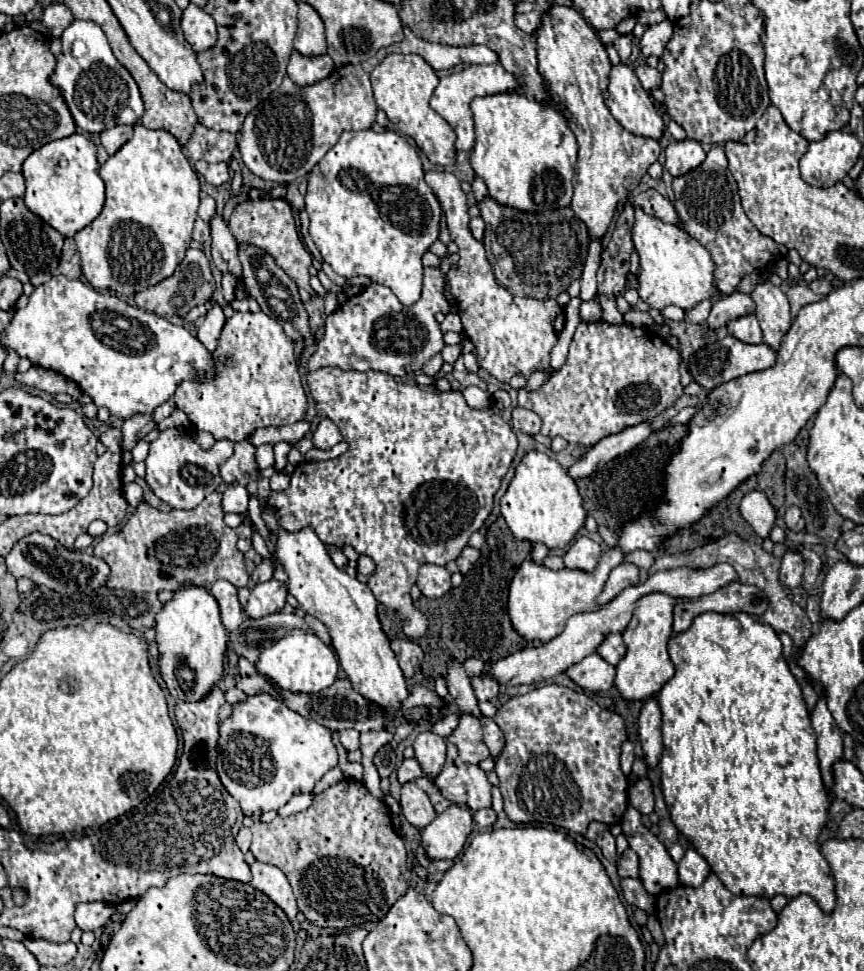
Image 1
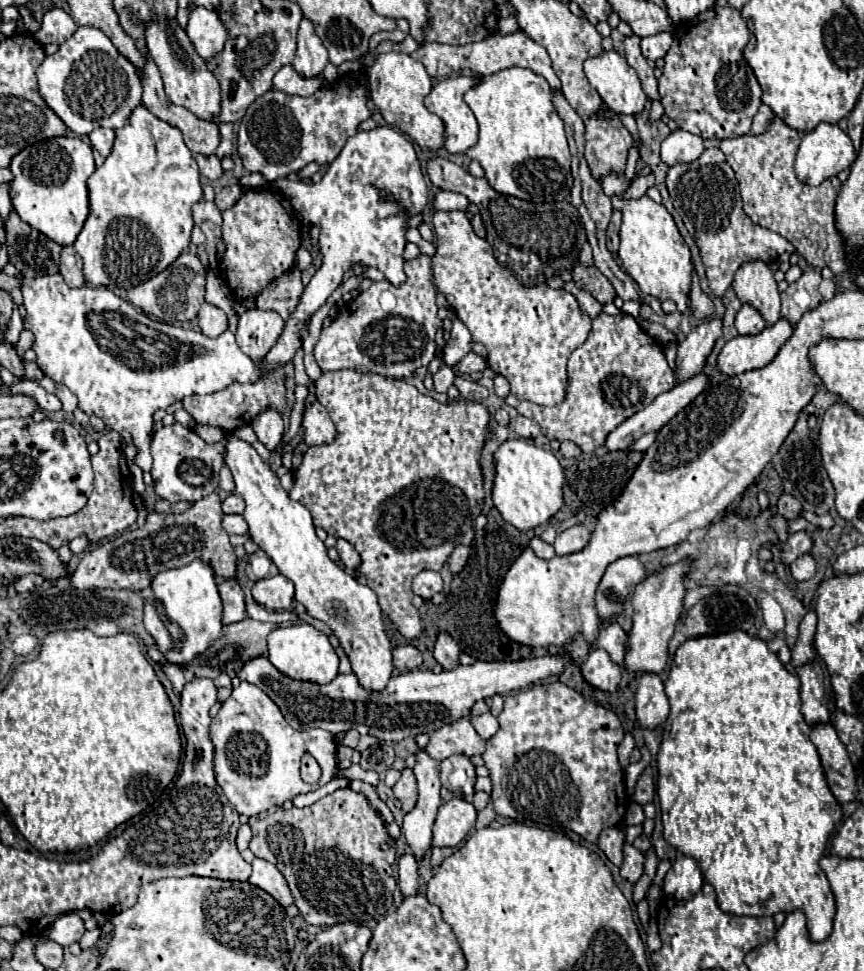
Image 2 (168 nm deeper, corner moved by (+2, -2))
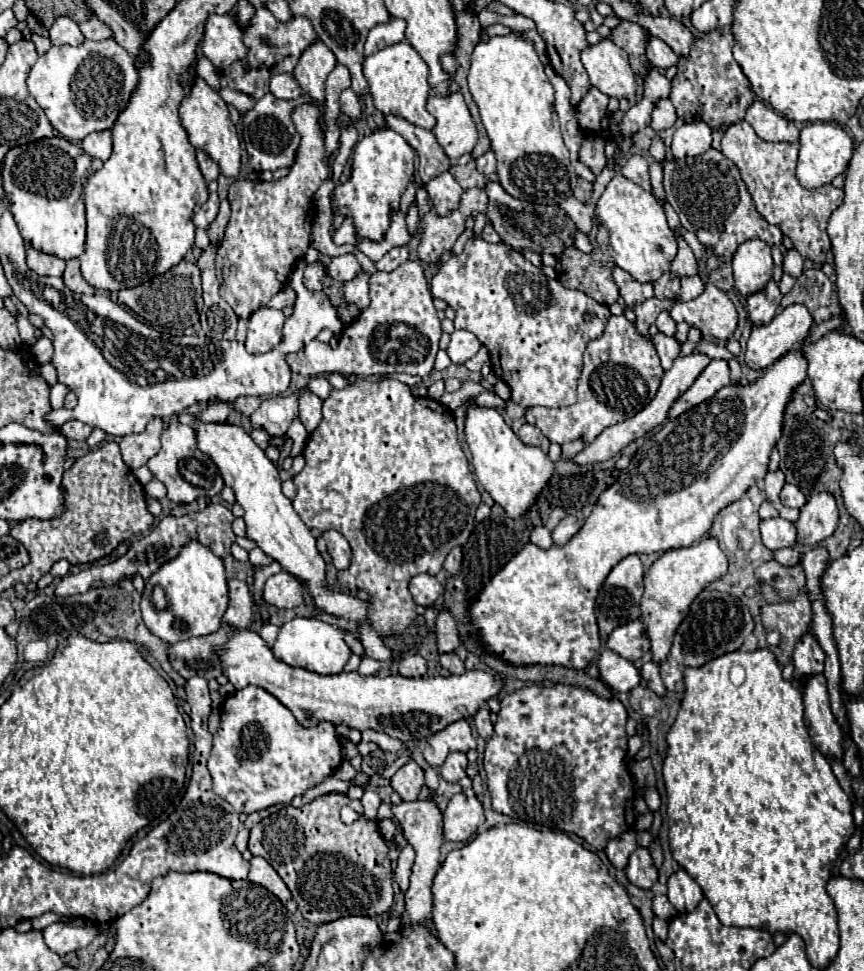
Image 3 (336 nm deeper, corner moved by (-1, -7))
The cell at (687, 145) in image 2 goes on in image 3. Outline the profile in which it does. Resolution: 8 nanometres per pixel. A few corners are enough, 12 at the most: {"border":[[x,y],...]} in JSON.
{"border":[[682,124],[672,138],[676,160],[710,148],[706,124]]}

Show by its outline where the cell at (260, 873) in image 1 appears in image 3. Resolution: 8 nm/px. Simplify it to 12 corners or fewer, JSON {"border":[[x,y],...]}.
{"border":[[260,856],[250,862],[248,880],[264,886],[282,904],[292,900],[276,870]]}

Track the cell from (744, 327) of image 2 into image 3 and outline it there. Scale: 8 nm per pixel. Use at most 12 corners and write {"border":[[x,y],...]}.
{"border":[[774,280],[748,298],[748,320],[766,326],[782,292]]}

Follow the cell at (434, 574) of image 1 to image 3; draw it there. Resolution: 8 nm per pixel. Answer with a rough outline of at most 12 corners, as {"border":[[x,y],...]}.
{"border":[[430,574],[410,580],[416,604],[432,606],[442,594],[442,584]]}

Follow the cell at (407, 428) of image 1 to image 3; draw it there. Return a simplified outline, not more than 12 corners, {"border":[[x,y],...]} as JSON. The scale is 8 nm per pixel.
{"border":[[348,376],[294,476],[380,636],[482,498],[448,408]]}

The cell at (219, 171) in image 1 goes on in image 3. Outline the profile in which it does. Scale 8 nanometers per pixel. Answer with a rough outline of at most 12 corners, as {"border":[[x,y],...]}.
{"border":[[202,150],[196,158],[206,182],[220,174],[220,166]]}

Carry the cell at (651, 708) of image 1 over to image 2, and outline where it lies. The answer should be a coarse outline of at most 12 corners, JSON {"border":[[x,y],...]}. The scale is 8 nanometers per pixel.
{"border":[[639,675],[637,721],[657,727],[669,715],[663,677]]}

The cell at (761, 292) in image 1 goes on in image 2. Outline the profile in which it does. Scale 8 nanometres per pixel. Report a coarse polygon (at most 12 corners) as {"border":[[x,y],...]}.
{"border":[[743,263],[733,291],[759,309],[767,325],[781,317],[769,263]]}

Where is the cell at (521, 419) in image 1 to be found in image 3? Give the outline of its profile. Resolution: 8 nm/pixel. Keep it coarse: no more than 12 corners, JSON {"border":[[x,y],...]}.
{"border":[[524,424],[518,438],[524,444],[540,446],[542,432],[534,424]]}

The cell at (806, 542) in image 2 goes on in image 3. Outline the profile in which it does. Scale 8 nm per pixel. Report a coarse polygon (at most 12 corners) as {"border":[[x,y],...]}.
{"border":[[826,492],[800,510],[796,542],[810,548],[832,536],[838,508]]}

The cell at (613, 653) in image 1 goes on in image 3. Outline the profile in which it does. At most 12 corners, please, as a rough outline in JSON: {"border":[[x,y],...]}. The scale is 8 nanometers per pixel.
{"border":[[642,622],[614,628],[606,648],[636,662],[650,650]]}

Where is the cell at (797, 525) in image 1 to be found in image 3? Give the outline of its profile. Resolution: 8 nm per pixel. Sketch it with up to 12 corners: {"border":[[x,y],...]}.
{"border":[[784,484],[780,502],[788,508],[802,508],[806,498],[794,484]]}

